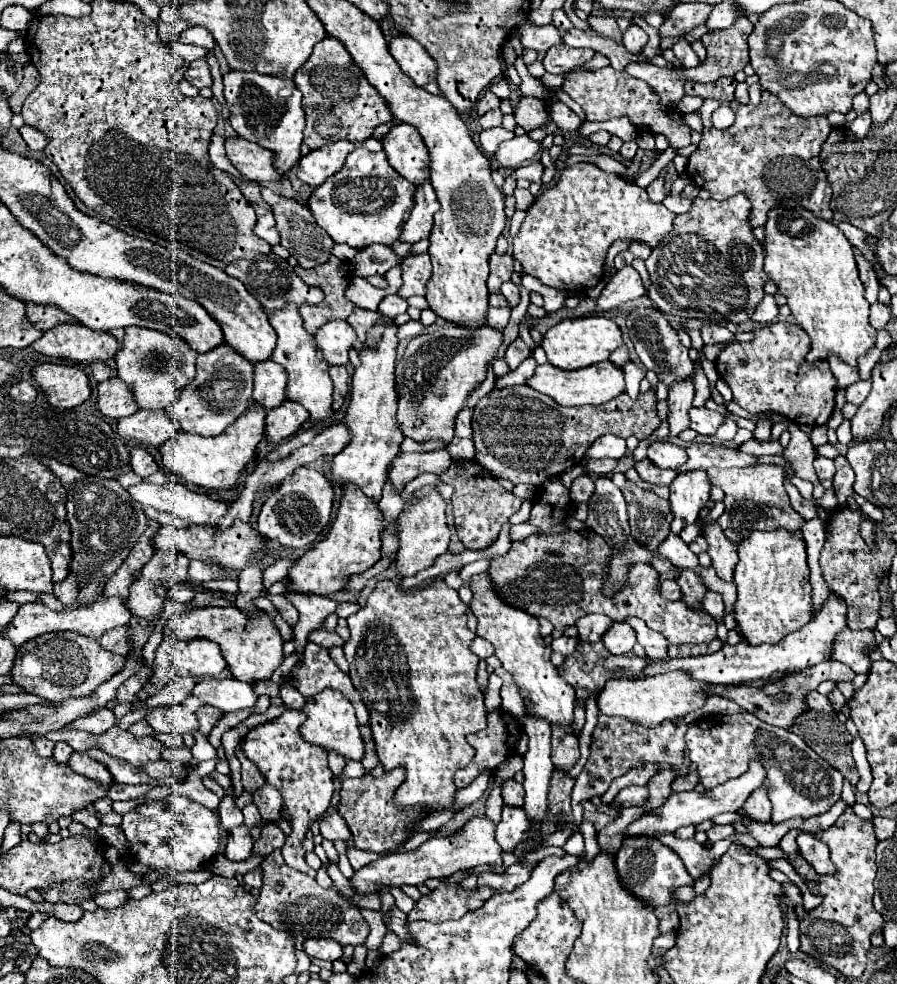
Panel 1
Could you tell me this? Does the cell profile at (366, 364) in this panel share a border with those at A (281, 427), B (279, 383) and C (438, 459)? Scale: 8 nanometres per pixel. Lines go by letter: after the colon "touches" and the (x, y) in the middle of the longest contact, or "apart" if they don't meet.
A: apart
B: apart
C: touches (391, 463)

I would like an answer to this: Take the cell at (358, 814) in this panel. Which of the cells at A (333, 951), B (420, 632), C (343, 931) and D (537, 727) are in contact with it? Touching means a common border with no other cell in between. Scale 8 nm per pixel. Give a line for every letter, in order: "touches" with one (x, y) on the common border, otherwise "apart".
A: apart
B: touches (399, 786)
C: apart
D: apart

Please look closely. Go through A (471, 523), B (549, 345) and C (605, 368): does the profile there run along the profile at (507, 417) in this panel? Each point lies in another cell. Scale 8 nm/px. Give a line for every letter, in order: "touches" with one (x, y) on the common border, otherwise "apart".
A: touches (486, 470)
B: apart
C: touches (571, 406)

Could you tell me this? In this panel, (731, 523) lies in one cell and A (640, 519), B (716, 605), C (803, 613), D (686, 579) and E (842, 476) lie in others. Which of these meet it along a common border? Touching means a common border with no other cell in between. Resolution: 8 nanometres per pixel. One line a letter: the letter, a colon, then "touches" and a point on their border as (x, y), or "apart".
A: apart
B: apart
C: touches (769, 530)
D: apart
E: apart

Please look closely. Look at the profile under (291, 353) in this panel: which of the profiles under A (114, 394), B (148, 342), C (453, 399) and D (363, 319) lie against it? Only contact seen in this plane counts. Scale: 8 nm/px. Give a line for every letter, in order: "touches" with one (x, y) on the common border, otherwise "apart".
A: apart
B: apart
C: apart
D: apart

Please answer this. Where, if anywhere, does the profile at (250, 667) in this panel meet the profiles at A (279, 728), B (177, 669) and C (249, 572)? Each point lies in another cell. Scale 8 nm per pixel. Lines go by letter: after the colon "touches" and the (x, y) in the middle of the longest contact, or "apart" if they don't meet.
A: apart
B: touches (202, 639)
C: touches (245, 613)

